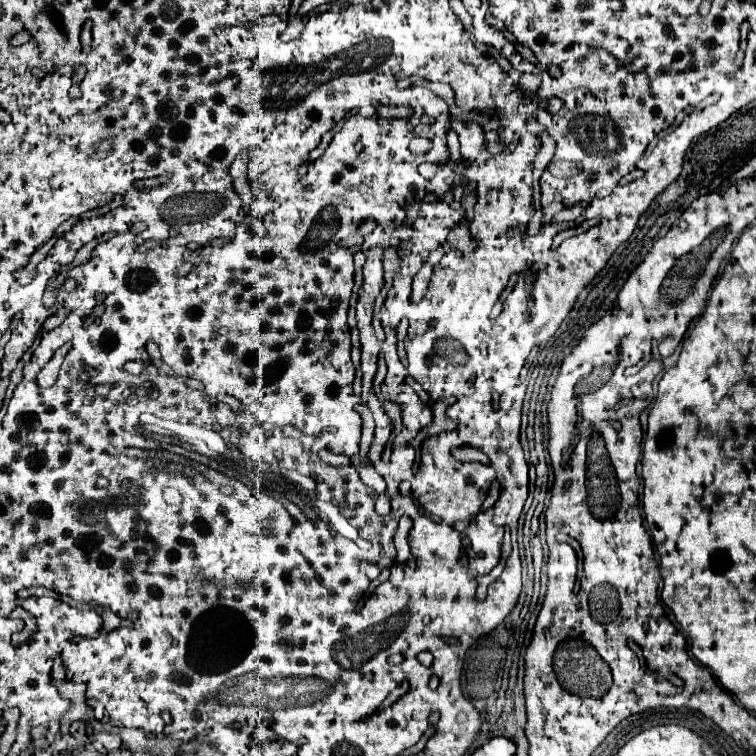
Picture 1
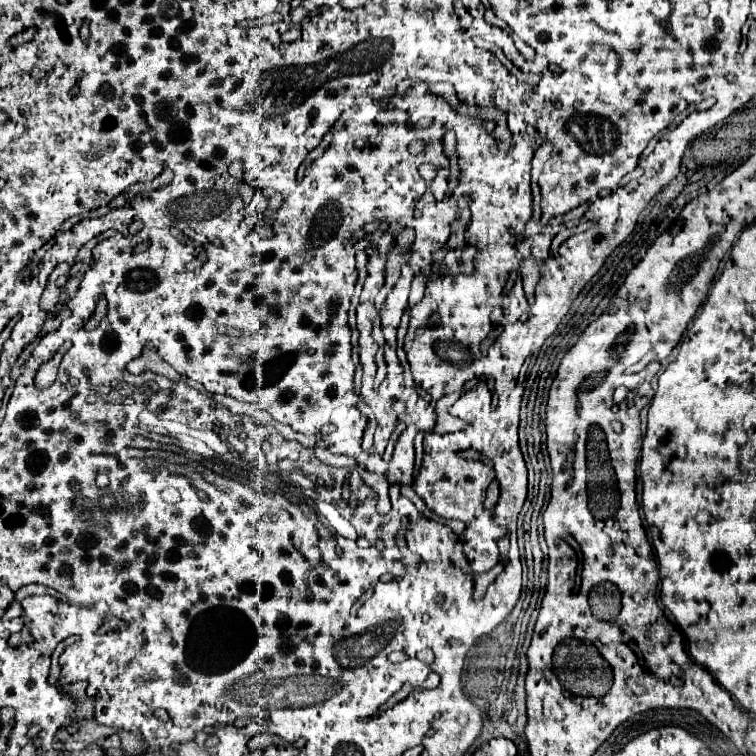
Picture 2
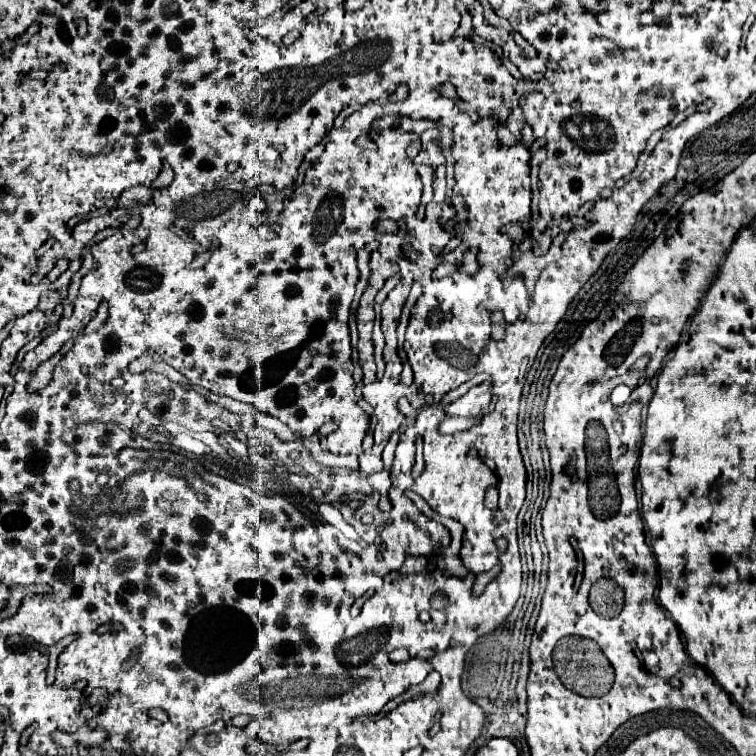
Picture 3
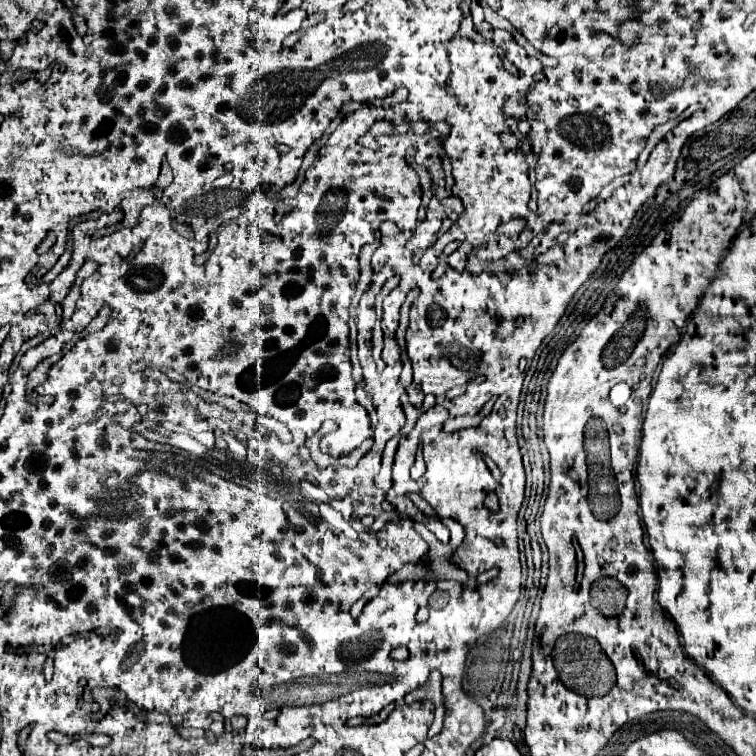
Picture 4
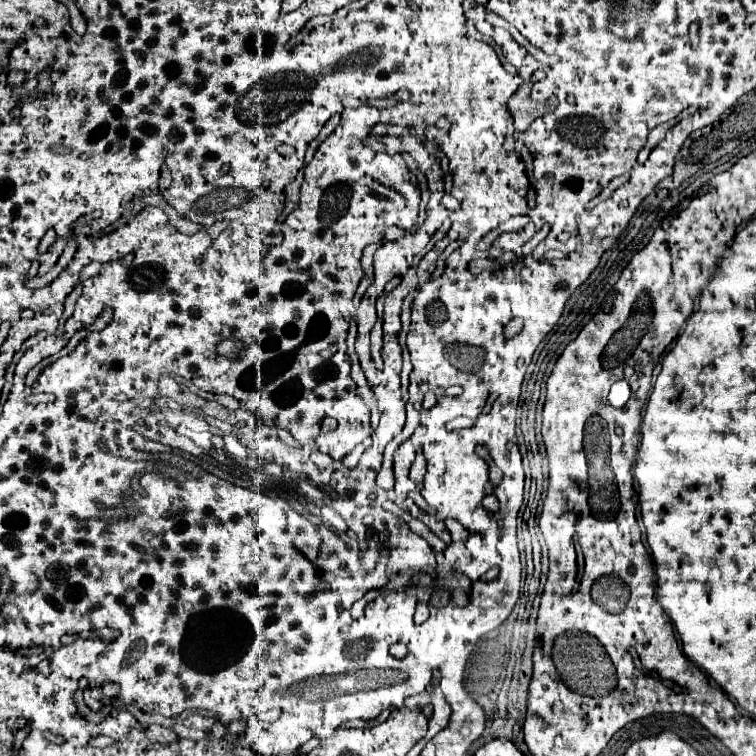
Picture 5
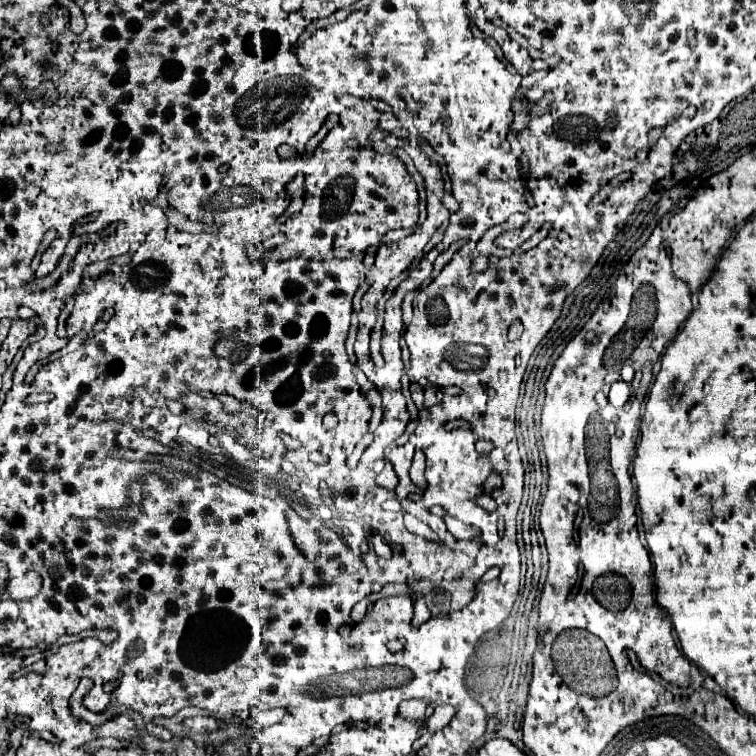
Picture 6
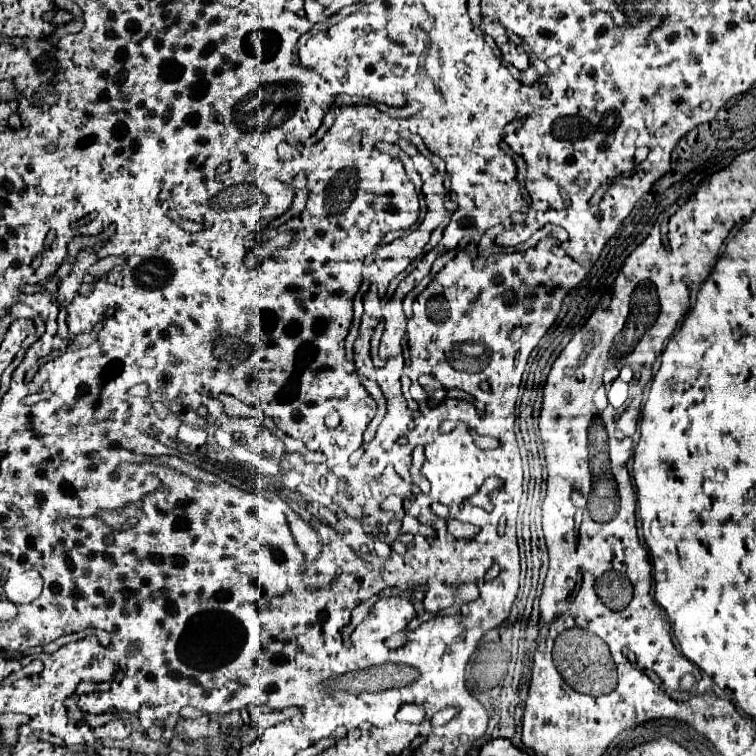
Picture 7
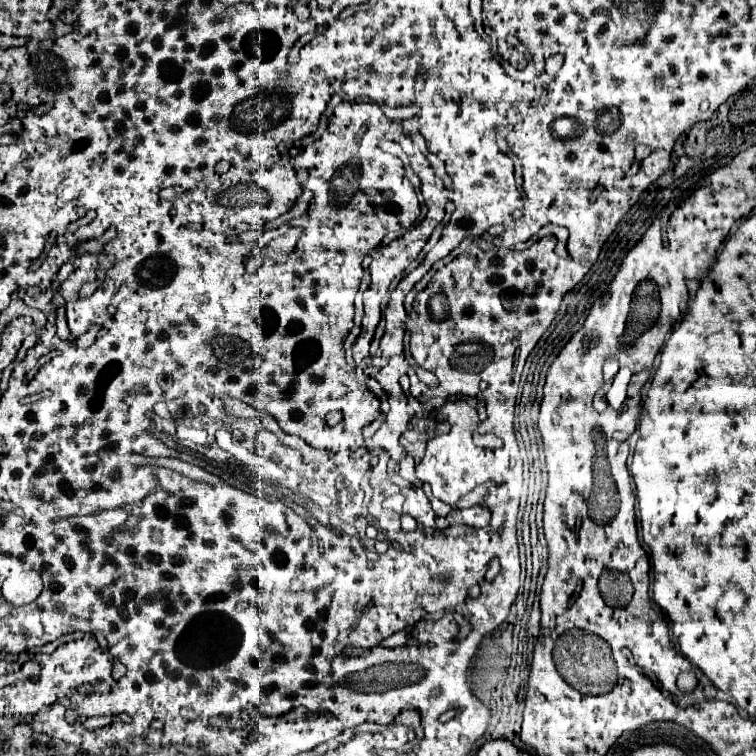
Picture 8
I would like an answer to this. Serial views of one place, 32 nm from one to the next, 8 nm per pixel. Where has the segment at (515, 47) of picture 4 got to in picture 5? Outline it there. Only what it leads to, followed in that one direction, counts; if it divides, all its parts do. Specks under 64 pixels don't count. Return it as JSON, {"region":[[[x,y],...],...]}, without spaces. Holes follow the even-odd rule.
{"region":[[[510,40],[510,43],[507,42],[503,44],[503,52],[505,58],[515,66],[515,68],[518,71],[518,74],[520,74],[520,69],[523,66],[523,61],[525,57],[528,55],[526,49],[522,46],[520,46],[515,40]]]}

